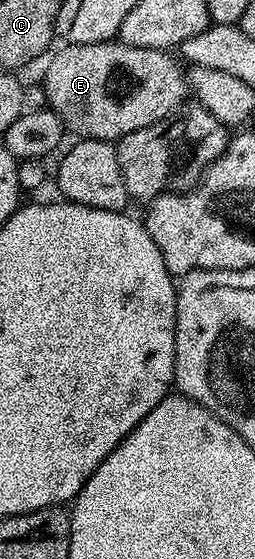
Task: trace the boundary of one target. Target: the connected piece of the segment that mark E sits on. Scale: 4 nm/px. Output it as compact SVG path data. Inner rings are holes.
M119 41L68 43L55 52L45 75L43 86L48 107L64 120L69 132L77 131L77 136L118 141L126 137L126 133L146 129L146 125L154 125L185 106L187 99L184 98L190 95L188 76L178 59L176 64L175 58L175 54L158 47L135 47Z

